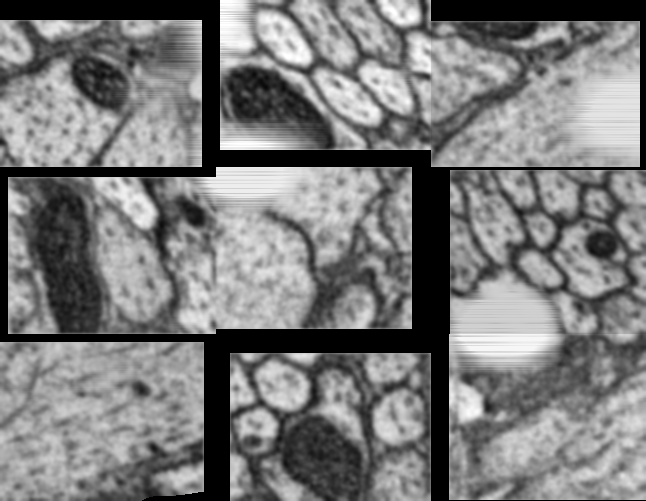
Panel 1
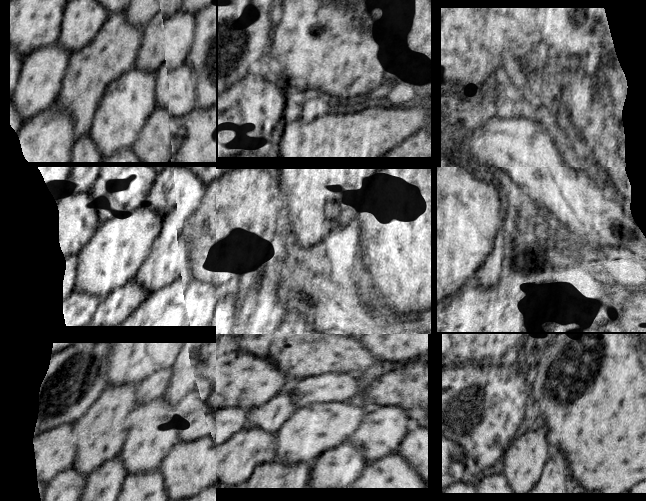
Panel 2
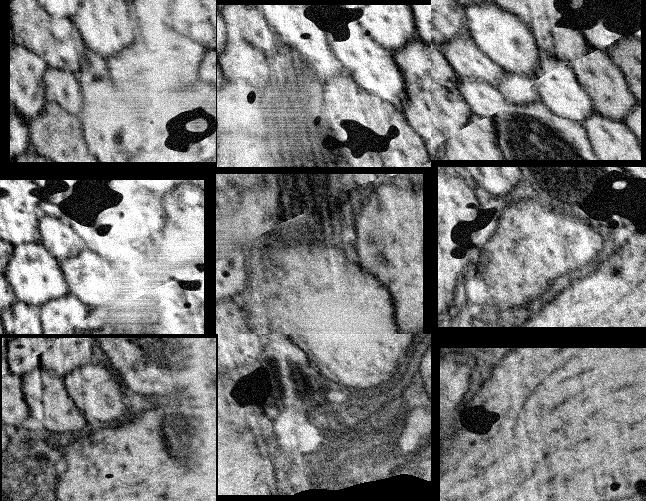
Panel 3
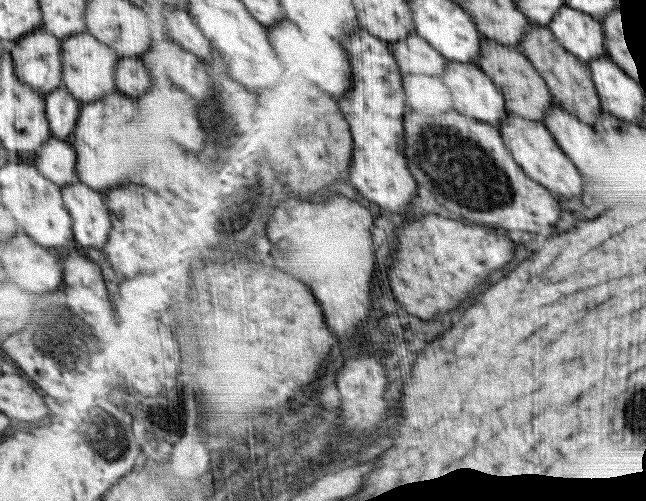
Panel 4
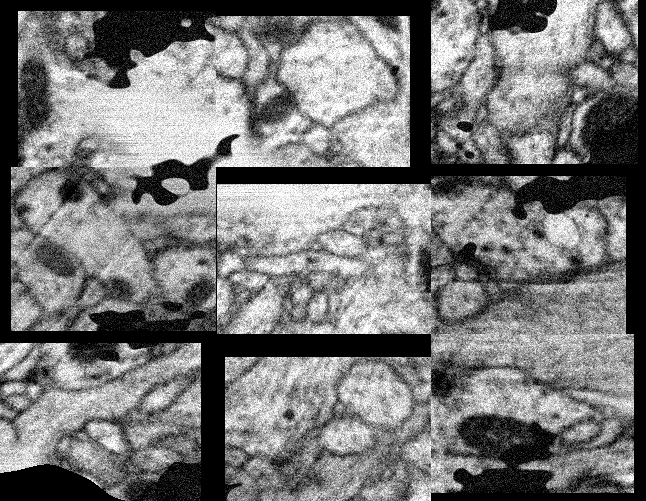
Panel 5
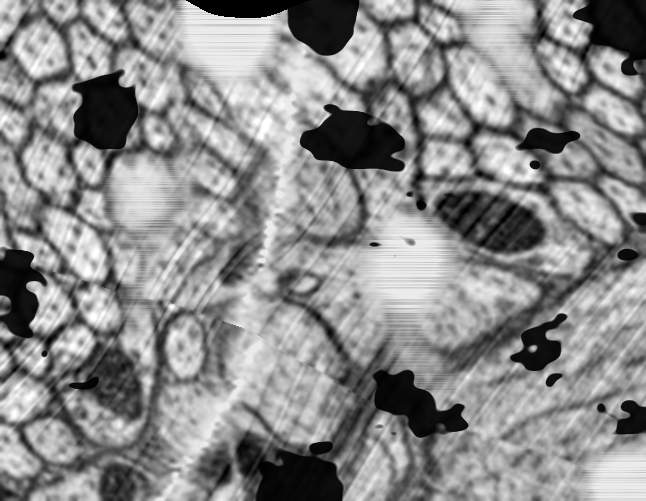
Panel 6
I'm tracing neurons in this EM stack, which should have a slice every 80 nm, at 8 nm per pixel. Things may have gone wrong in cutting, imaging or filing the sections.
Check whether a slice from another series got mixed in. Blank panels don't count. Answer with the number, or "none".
5

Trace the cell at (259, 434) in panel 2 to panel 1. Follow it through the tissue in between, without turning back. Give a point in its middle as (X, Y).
(497, 227)

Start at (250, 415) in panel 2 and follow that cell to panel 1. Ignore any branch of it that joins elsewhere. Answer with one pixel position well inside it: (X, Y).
(533, 264)

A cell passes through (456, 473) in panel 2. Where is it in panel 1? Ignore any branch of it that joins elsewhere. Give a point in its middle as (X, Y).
(256, 429)

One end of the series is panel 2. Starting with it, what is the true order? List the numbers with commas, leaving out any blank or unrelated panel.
2, 6, 4, 3, 1

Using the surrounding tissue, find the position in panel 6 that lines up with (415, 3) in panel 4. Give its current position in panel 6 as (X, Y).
(444, 46)

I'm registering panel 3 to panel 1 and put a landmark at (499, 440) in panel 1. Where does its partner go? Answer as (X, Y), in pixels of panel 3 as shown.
(339, 464)

